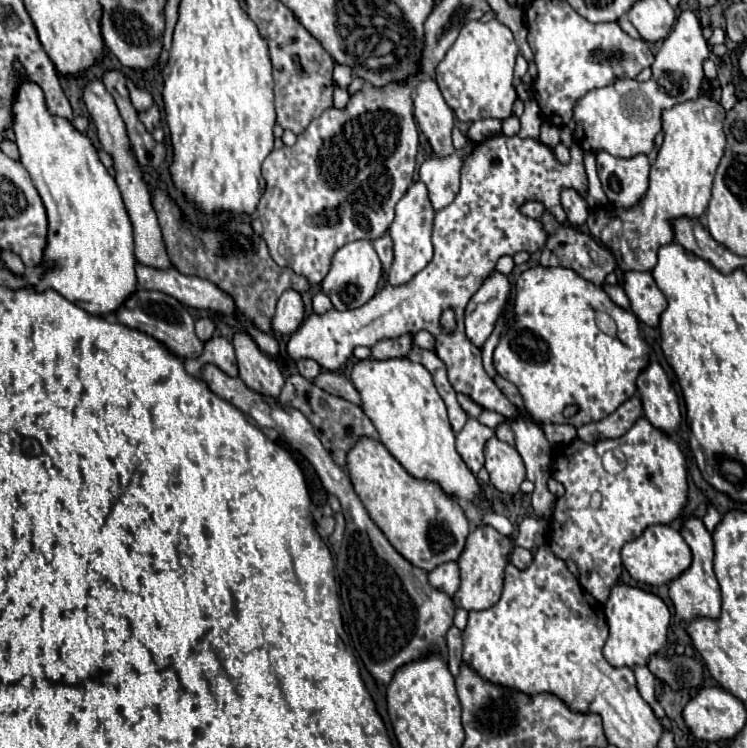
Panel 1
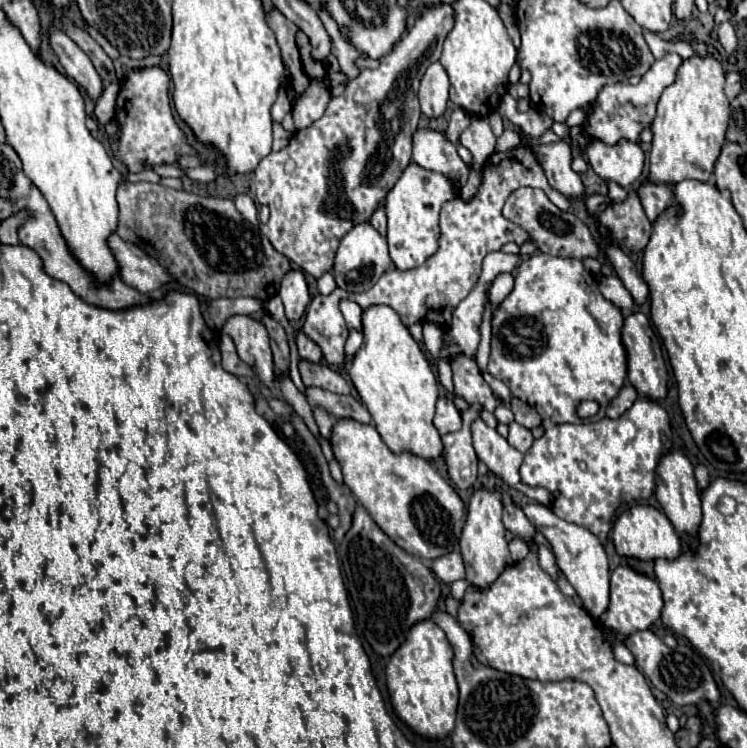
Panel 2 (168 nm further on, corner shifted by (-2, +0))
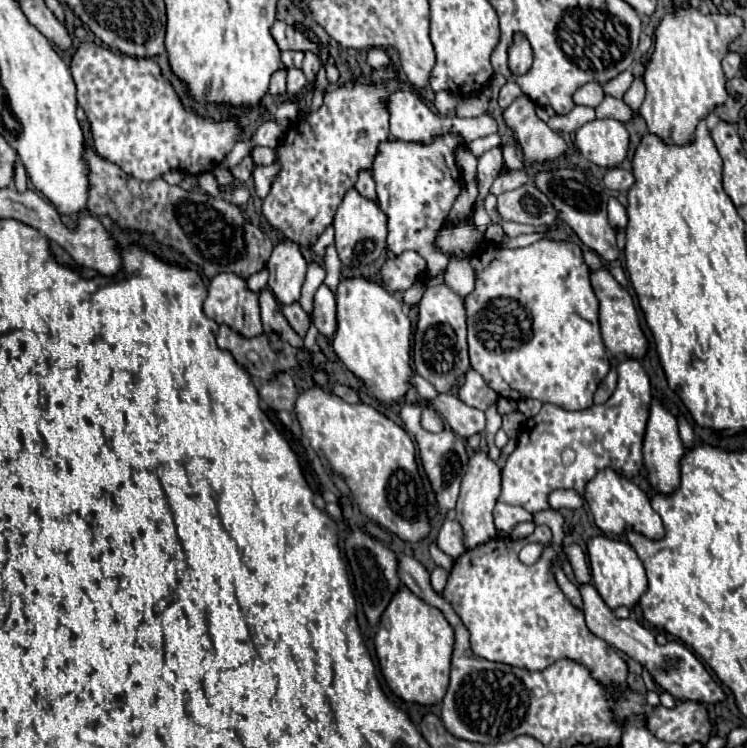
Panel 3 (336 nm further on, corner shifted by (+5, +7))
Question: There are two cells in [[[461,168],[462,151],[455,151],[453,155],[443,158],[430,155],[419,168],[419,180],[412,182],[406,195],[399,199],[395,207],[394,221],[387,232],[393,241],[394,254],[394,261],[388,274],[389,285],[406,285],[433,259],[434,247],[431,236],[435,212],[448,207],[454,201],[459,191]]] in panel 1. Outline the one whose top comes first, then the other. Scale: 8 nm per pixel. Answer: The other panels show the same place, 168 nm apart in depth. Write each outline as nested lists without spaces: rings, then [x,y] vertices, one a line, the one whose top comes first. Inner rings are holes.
[[[462,151],[439,158],[427,157],[419,168],[419,180],[426,185],[434,212],[448,207],[459,191],[460,171],[462,168]]]
[[[422,180],[412,182],[406,195],[399,199],[395,207],[394,221],[390,224],[387,234],[393,241],[394,261],[391,263],[388,274],[389,285],[400,287],[406,285],[413,277],[422,271],[434,255],[434,247],[431,236],[433,231],[433,221],[435,217],[434,208],[431,205],[428,190]]]

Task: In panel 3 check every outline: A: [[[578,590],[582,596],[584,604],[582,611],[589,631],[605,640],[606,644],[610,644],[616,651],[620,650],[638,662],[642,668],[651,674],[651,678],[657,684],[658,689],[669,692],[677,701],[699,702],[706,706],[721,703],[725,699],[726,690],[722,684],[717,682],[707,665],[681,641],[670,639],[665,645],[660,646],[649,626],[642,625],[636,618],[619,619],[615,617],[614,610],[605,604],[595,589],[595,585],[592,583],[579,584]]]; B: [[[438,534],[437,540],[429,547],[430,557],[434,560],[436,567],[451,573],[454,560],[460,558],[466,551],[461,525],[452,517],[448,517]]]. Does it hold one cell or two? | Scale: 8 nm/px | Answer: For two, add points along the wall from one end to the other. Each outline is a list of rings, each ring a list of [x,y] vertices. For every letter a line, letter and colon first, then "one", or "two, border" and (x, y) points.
A: one
B: two, border (435, 542), (444, 553), (453, 561)

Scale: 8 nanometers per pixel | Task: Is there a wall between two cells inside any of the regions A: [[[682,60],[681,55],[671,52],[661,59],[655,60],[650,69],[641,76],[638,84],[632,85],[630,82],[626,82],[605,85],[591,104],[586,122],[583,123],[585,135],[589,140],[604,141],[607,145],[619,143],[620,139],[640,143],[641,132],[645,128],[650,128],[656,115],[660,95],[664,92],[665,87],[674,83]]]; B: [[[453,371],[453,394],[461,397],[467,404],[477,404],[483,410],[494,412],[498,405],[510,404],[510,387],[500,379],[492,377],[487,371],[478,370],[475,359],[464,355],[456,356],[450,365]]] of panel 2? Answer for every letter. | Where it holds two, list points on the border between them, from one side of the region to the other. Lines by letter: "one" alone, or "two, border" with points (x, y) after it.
A: one
B: two, border (481, 372), (481, 377), (501, 403)

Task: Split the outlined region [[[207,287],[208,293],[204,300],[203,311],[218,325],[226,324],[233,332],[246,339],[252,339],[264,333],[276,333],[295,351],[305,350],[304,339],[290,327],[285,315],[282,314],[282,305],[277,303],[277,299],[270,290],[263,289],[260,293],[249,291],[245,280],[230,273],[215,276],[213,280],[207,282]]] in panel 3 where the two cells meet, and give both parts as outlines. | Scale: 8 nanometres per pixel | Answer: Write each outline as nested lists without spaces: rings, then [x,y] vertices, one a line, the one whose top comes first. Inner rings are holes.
[[[223,273],[207,282],[207,287],[208,293],[204,300],[203,311],[209,319],[214,320],[218,325],[226,324],[233,332],[246,339],[264,334],[258,300],[259,295],[246,288],[245,280],[230,273]]]
[[[263,289],[258,295],[264,333],[276,333],[287,341],[295,351],[304,351],[304,339],[290,327],[285,315],[282,314],[282,305],[277,303],[274,294],[268,289]]]

